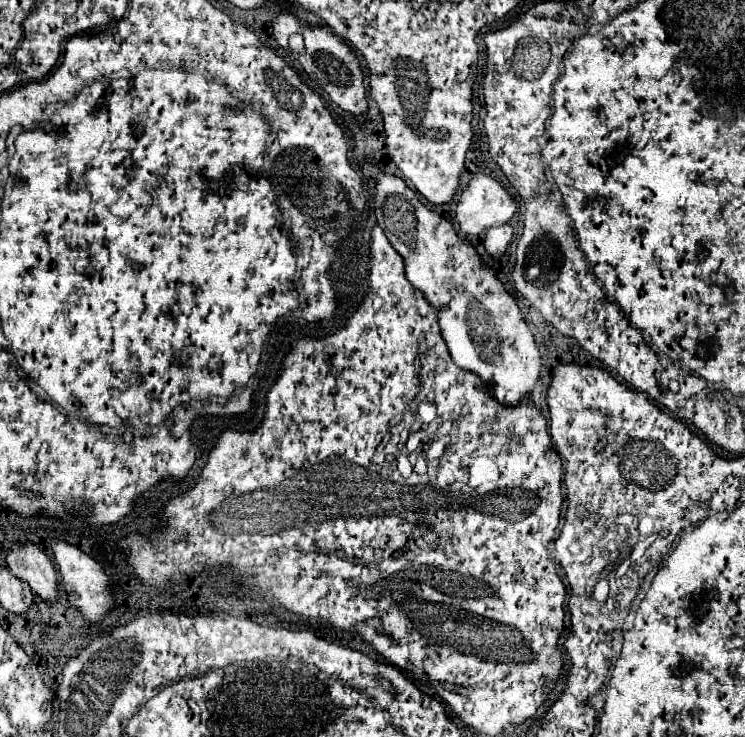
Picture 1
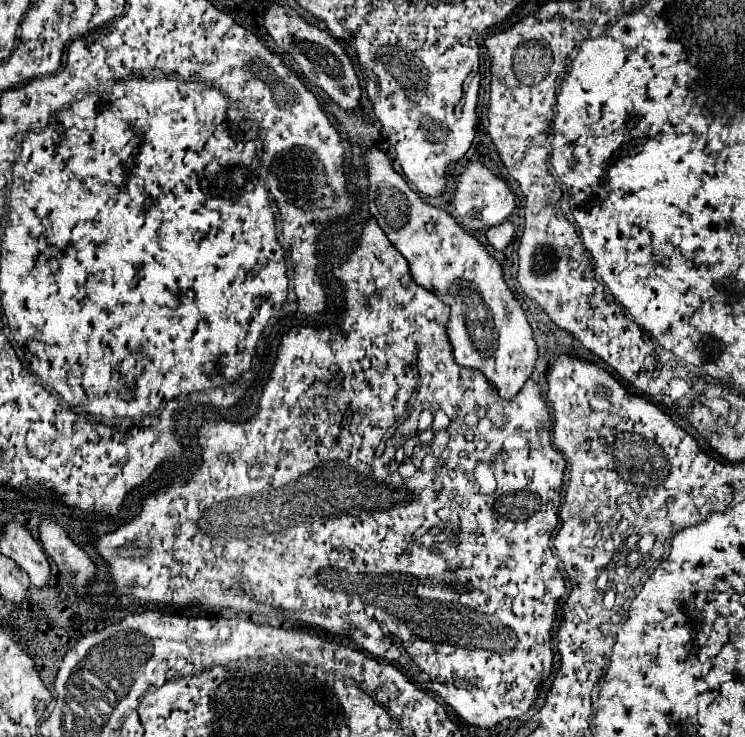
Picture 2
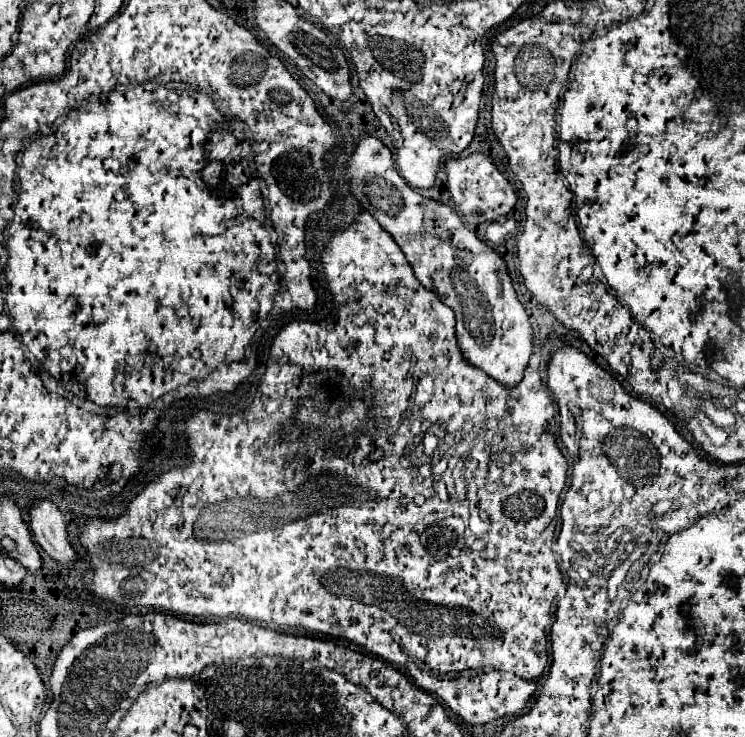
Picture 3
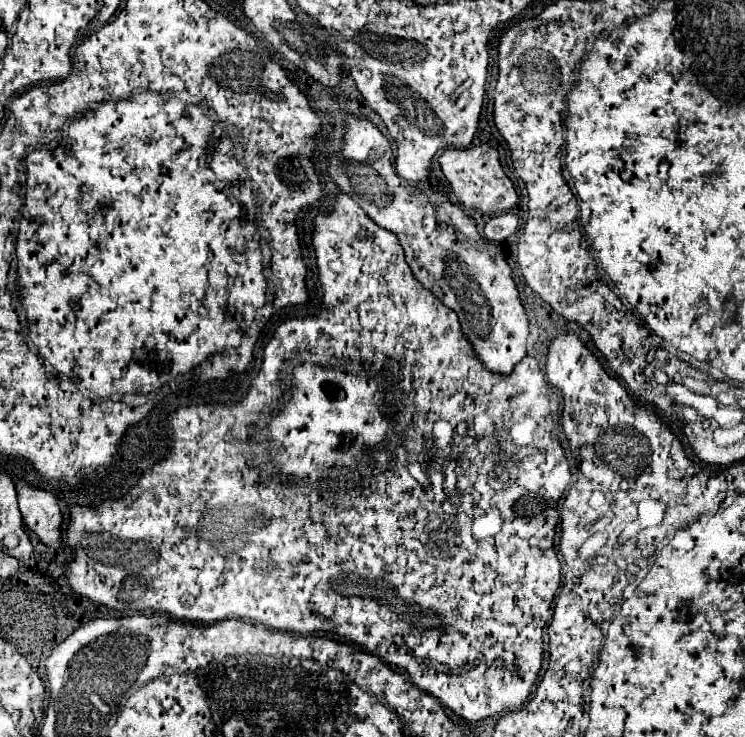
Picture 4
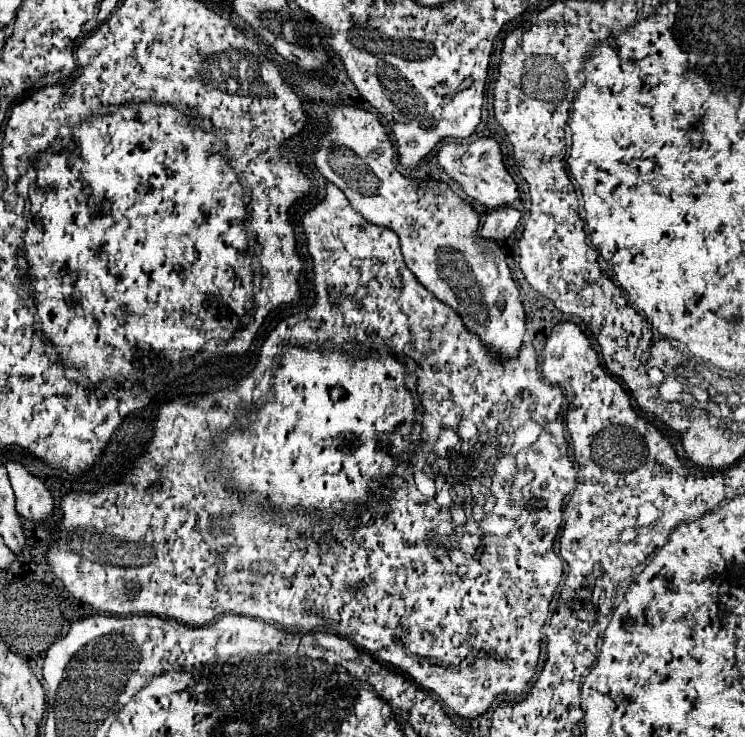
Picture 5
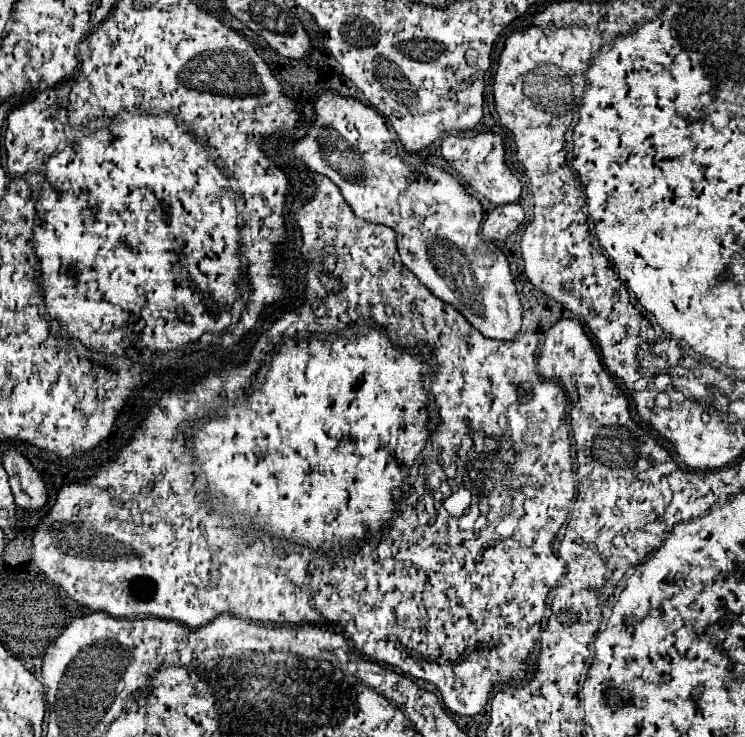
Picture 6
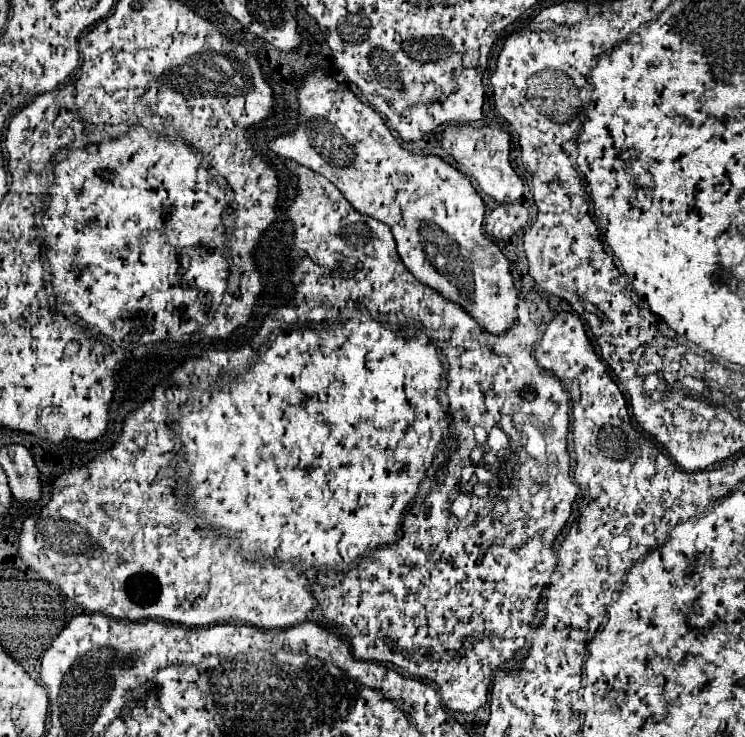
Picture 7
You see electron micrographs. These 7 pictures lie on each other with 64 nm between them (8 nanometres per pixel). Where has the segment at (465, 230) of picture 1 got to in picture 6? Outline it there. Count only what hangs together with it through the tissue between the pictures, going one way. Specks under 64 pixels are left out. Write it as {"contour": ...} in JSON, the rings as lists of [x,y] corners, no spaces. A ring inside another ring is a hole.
{"contour":[[[476,132],[472,136],[446,136],[442,142],[442,158],[464,178],[470,190],[490,204],[510,204],[520,198],[522,186],[518,178],[508,170],[504,162],[504,144],[498,134],[492,132]]]}

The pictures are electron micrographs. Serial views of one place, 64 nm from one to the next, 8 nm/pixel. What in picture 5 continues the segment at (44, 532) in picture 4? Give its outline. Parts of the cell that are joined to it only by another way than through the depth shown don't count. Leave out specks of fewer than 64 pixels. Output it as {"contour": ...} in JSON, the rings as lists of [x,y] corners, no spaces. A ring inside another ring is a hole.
{"contour":[[[8,462],[8,476],[16,492],[16,510],[22,518],[32,522],[46,522],[54,516],[54,500],[48,488],[34,478],[22,464]]]}

